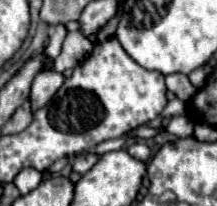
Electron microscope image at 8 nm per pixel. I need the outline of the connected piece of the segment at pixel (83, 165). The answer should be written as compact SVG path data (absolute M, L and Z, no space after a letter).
M87 152L87 154L79 154L73 162L73 172L79 172L79 174L85 174L87 170L93 168L93 164L99 160L99 156L95 156L93 152Z

